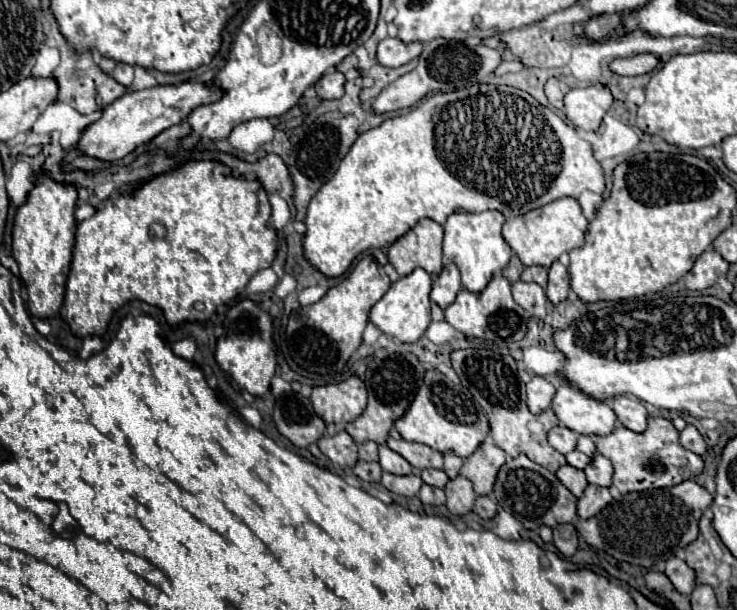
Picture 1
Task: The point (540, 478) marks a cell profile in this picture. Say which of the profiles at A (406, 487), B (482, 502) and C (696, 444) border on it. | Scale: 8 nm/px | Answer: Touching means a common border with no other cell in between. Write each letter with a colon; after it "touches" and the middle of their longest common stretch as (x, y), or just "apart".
A: apart
B: touches (495, 500)
C: apart

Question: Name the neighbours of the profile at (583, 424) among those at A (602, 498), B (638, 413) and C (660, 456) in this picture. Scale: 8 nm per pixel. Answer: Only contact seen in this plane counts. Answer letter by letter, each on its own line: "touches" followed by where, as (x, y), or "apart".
A: apart
B: touches (613, 411)
C: touches (607, 433)

